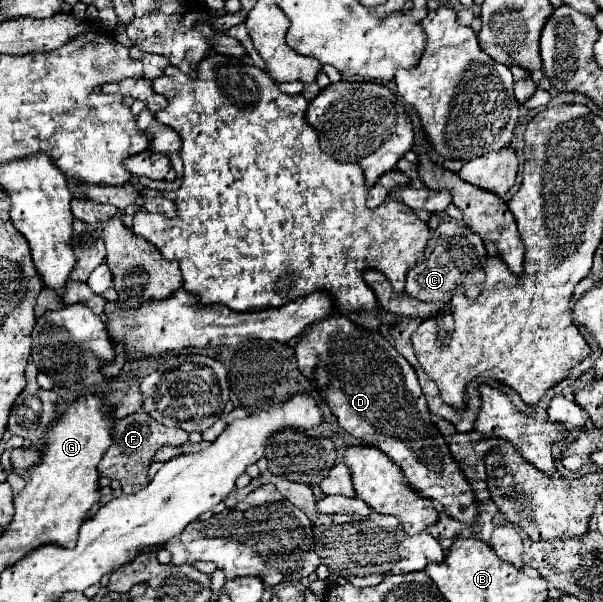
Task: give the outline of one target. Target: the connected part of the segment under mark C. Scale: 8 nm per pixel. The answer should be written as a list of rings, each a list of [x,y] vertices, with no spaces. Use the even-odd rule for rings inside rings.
[[[441,222],[437,230],[433,230],[433,236],[429,240],[425,260],[411,268],[407,274],[407,288],[405,292],[421,302],[443,302],[447,304],[453,294],[463,288],[467,298],[475,300],[481,292],[481,286],[485,282],[485,260],[487,260],[487,250],[483,240],[473,234],[465,224],[457,222]],[[459,252],[463,252],[463,260],[459,260]]]

